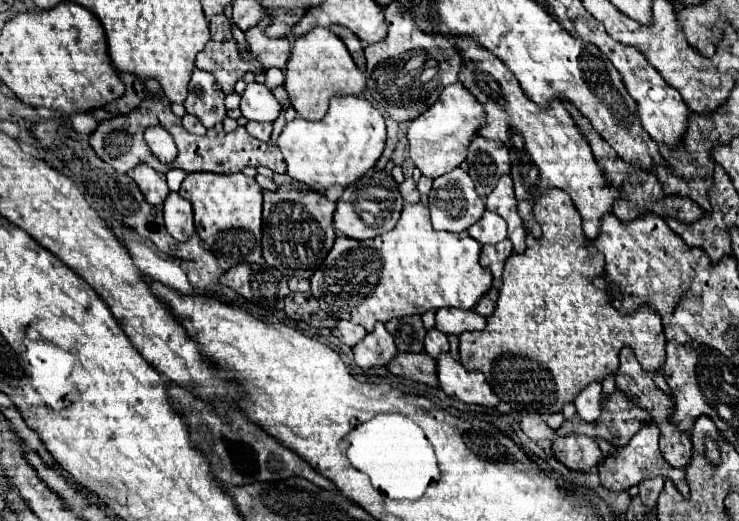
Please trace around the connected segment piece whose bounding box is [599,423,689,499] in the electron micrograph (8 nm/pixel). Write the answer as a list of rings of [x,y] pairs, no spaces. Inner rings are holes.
[[[647,423],[641,427],[641,431],[629,441],[629,445],[617,449],[617,457],[607,457],[601,465],[599,465],[599,479],[601,479],[601,485],[609,491],[629,491],[633,485],[639,485],[641,481],[645,479],[651,479],[651,477],[663,477],[663,479],[671,479],[679,493],[687,499],[689,497],[689,487],[685,483],[685,469],[675,469],[671,467],[661,451],[659,451],[659,429],[657,425],[653,423]]]

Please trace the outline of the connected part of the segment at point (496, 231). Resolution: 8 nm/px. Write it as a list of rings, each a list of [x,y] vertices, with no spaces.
[[[485,211],[481,221],[473,223],[467,233],[475,241],[479,241],[481,245],[485,245],[485,243],[495,245],[495,243],[499,243],[499,241],[503,241],[507,237],[507,225],[505,225],[505,221],[501,221],[501,217],[497,213]]]

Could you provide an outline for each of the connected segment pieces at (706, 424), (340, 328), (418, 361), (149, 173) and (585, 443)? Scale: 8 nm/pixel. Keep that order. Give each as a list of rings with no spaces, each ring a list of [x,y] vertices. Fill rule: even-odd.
[[[701,417],[701,419],[697,421],[697,425],[693,427],[691,435],[695,435],[695,437],[697,437],[697,431],[701,431],[701,433],[699,433],[699,437],[705,437],[705,435],[709,435],[709,431],[717,431],[717,429],[715,429],[715,425],[709,421],[709,417]]]
[[[337,321],[337,329],[333,329],[333,335],[337,339],[341,339],[345,345],[351,347],[357,341],[361,341],[367,335],[367,331],[363,327],[359,327],[359,325],[349,323],[349,321]]]
[[[399,353],[391,363],[389,371],[393,375],[425,383],[429,387],[437,387],[437,365],[435,359],[427,353]]]
[[[143,163],[137,165],[131,171],[131,177],[139,185],[141,193],[145,193],[145,199],[149,201],[149,205],[161,205],[165,201],[165,197],[169,195],[169,187],[165,183],[165,175],[157,173],[149,165],[143,165]]]
[[[579,435],[559,437],[553,443],[553,453],[555,459],[561,461],[567,469],[581,473],[589,473],[595,465],[599,465],[601,459],[605,459],[595,439],[579,437]]]

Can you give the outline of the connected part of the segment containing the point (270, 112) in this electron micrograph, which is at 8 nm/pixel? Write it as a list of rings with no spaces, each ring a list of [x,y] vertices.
[[[249,83],[241,95],[241,113],[253,121],[275,121],[279,117],[281,105],[273,93],[263,83]]]

